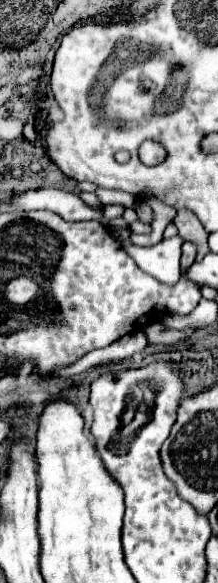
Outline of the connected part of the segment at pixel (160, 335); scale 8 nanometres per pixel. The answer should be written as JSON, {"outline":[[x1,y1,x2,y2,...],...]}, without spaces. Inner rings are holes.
{"outline":[[154,321,150,325,144,327,144,333,148,335,148,341,152,345,176,345,176,343,182,343,182,341,188,341,190,335,184,333,184,331,174,331,174,329,168,329,164,323,160,321]]}

